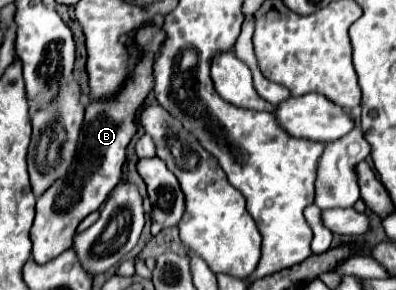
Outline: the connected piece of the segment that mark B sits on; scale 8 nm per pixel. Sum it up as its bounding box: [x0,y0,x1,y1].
[31,25,165,265]

